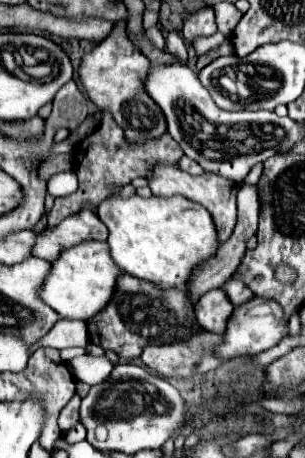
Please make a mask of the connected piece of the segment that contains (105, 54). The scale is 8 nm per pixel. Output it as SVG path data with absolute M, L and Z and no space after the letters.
M121 20L113 32L97 44L89 54L83 56L79 66L79 80L99 110L113 114L115 122L125 130L127 140L141 142L149 138L159 138L167 132L167 122L159 106L143 90L143 74L147 74L149 60L139 50L135 50L126 34L126 22Z

